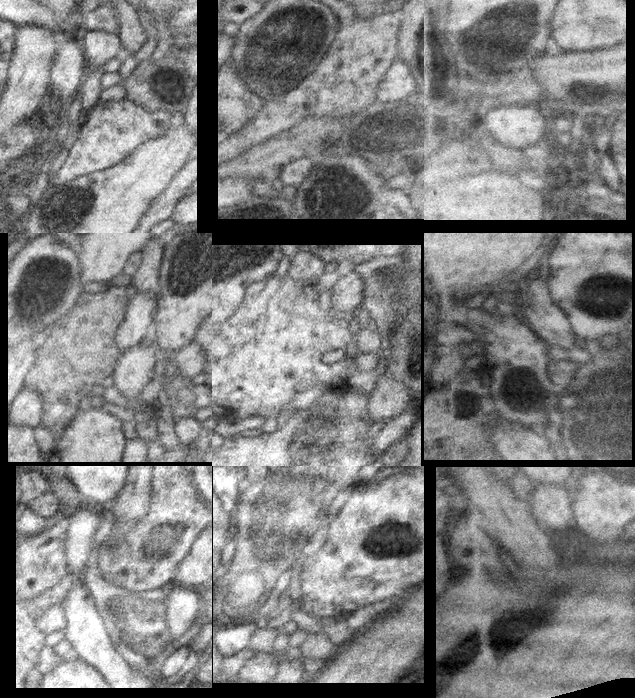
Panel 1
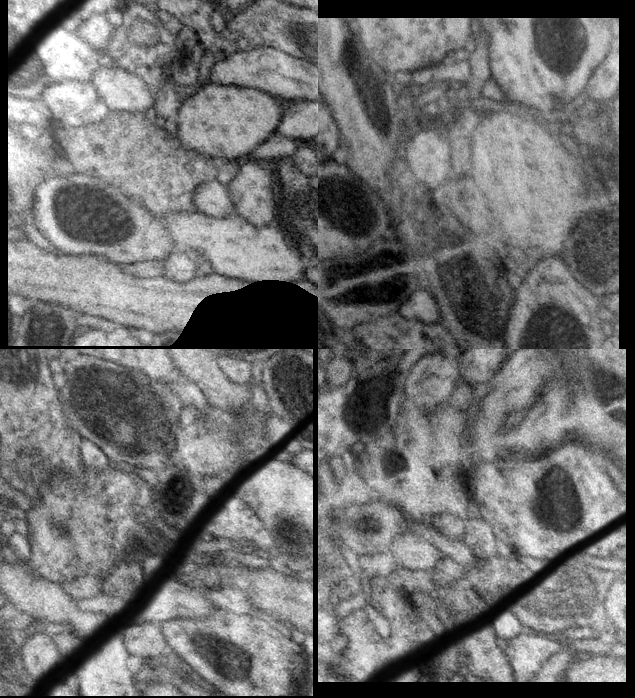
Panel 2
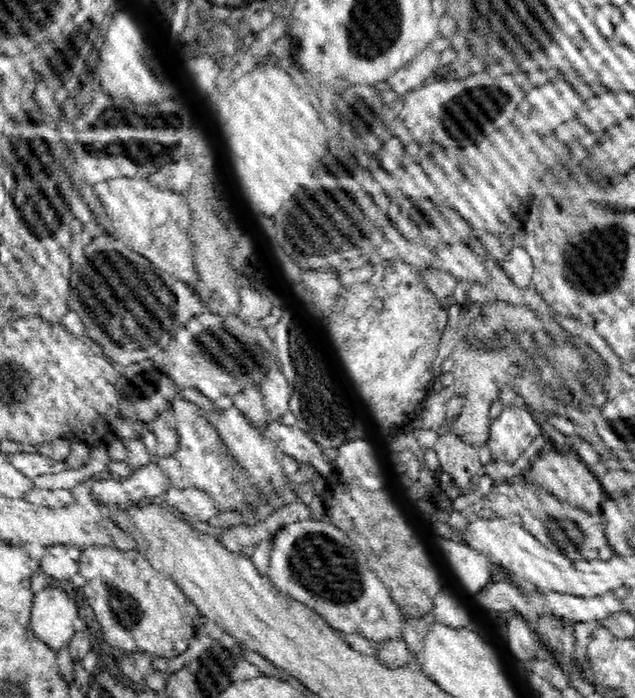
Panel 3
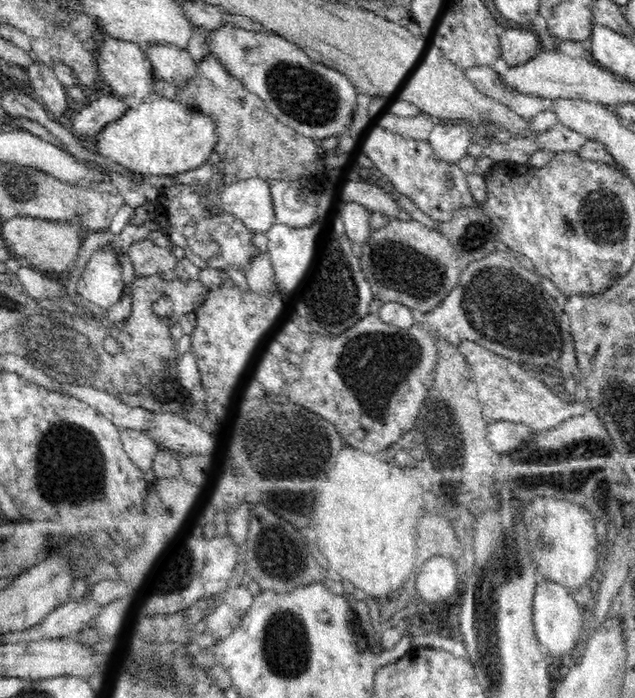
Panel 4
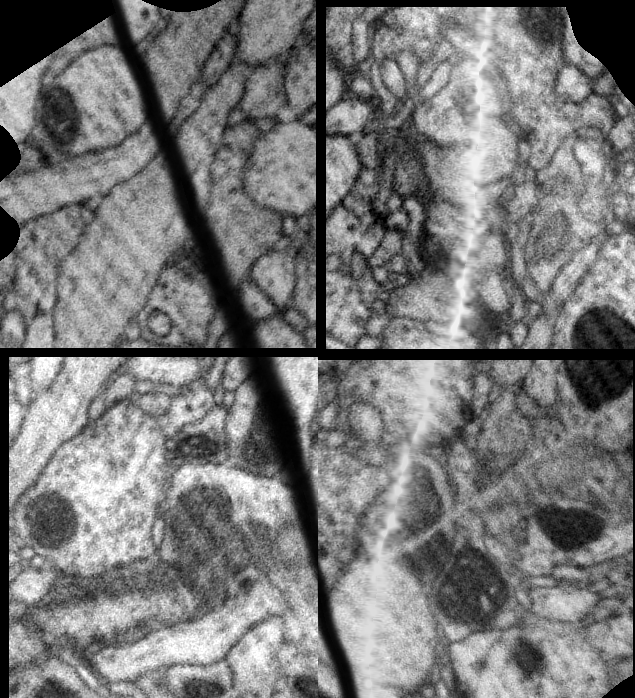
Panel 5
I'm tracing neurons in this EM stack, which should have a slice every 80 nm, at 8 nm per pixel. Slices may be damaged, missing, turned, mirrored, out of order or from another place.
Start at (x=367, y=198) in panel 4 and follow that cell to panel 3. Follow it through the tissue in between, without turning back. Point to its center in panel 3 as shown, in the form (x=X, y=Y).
(x=290, y=443)

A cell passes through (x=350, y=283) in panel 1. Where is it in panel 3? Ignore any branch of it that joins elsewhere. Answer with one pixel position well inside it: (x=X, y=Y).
(x=324, y=289)

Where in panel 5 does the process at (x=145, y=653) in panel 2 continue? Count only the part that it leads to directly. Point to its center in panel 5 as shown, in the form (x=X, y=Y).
(x=7, y=337)

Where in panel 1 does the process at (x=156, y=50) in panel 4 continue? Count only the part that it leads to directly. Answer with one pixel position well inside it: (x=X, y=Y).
(x=24, y=410)

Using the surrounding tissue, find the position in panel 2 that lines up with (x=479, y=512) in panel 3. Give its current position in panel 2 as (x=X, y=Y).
(x=233, y=49)

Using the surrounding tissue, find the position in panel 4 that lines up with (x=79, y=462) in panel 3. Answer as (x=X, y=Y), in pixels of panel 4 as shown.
(x=522, y=147)

